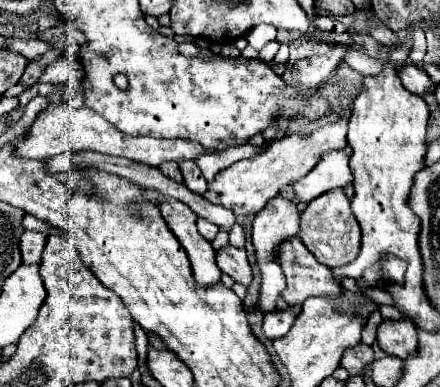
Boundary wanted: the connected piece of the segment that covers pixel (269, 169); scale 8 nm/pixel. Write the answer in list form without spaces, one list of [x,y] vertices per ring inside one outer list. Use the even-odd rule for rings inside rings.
[[[339,92],[337,100],[339,100],[339,110],[341,110],[339,120],[329,122],[329,120],[323,118],[323,120],[319,120],[319,126],[307,136],[303,136],[303,134],[289,134],[289,136],[283,136],[281,140],[275,140],[275,142],[271,140],[255,156],[239,160],[233,166],[221,170],[215,176],[215,180],[209,184],[209,190],[207,190],[205,198],[209,202],[213,202],[213,204],[221,204],[225,208],[231,208],[235,212],[235,216],[257,212],[271,198],[277,196],[281,186],[291,184],[293,180],[305,176],[319,162],[319,158],[325,152],[345,148],[347,146],[347,118],[351,114],[355,98],[351,94],[347,94],[347,92]]]

